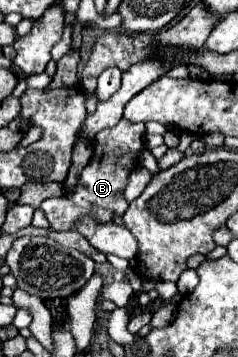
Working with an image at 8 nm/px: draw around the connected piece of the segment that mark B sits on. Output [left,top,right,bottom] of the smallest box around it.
[41,118,145,230]

